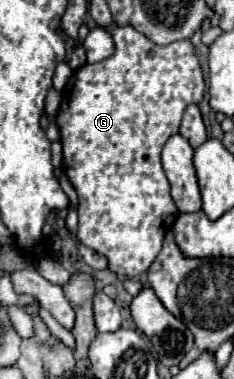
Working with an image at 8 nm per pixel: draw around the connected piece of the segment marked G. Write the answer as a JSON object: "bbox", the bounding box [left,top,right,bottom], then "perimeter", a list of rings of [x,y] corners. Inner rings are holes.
{"bbox":[57,27,205,277],"perimeter":[[[109,27],[107,31],[113,35],[115,55],[111,55],[109,59],[103,59],[99,63],[87,63],[69,77],[69,81],[63,89],[63,101],[61,101],[61,107],[59,107],[59,113],[57,113],[57,127],[61,131],[61,145],[63,145],[63,171],[69,177],[69,181],[73,183],[73,187],[79,195],[79,209],[77,209],[77,213],[79,213],[79,229],[77,229],[79,243],[91,247],[99,255],[105,255],[107,263],[109,263],[109,269],[113,273],[125,275],[125,277],[137,277],[143,271],[147,271],[149,265],[155,261],[155,257],[161,251],[161,243],[163,243],[165,233],[171,229],[171,225],[175,223],[175,219],[179,215],[179,211],[177,211],[177,207],[175,207],[175,203],[169,195],[169,181],[167,181],[165,171],[161,167],[161,149],[171,135],[179,133],[181,117],[183,117],[187,105],[201,103],[203,93],[205,93],[205,79],[203,79],[199,57],[197,57],[195,47],[189,39],[175,41],[171,45],[155,45],[145,35],[137,33],[133,27]]]}

